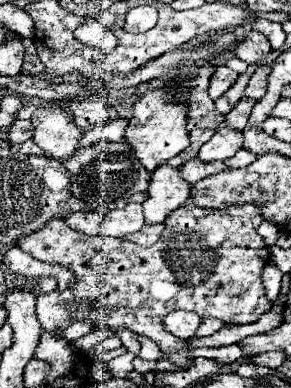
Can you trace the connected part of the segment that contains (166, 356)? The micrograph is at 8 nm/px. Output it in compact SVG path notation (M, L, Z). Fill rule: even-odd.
M186 203L186 205L178 207L178 209L166 219L166 223L164 223L166 229L164 229L160 241L158 241L156 245L152 245L152 247L140 247L140 245L130 243L130 241L126 241L126 239L112 239L112 237L106 237L106 235L88 237L88 235L78 233L78 231L74 231L72 227L68 227L66 221L60 219L60 217L52 217L52 219L50 219L44 227L40 227L38 231L20 237L20 239L16 241L16 247L20 247L22 251L30 253L32 257L38 257L40 261L54 261L54 263L66 265L66 267L68 267L70 271L74 271L74 275L76 275L76 285L74 285L74 289L70 289L70 291L66 291L66 293L52 291L52 293L46 293L46 295L42 295L42 297L36 297L36 301L38 301L38 303L36 303L36 311L38 311L38 321L40 321L40 325L42 325L42 331L50 331L52 335L56 335L56 331L58 331L58 337L64 337L66 341L76 341L76 339L80 339L82 335L86 335L86 333L90 333L90 331L94 329L94 315L96 315L96 327L98 327L98 325L100 325L100 327L112 327L112 329L126 327L126 329L130 329L130 331L134 331L134 333L138 333L138 335L144 335L144 337L152 339L152 341L160 347L162 357L160 357L158 361L172 361L172 363L178 365L178 369L188 369L188 367L192 367L192 363L194 363L194 359L188 357L188 353L190 353L192 349L186 345L186 341L182 341L182 339L166 333L162 321L164 321L164 317L166 317L168 313L172 313L172 311L176 311L176 309L184 309L184 311L196 313L196 315L202 317L202 319L204 319L204 317L216 317L216 319L220 319L220 321L254 323L262 313L266 313L266 311L270 309L270 301L264 297L264 285L262 285L262 279L260 279L262 269L264 269L266 261L270 259L270 251L268 251L268 247L264 245L264 239L262 239L260 235L256 235L256 227L258 227L260 223L262 223L260 211L258 211L256 205L250 205L250 203L246 203L246 205L230 205L230 209L226 209L226 211L206 211L206 209L198 209L196 205ZM64 299L90 299L90 301L92 301L92 311L90 311L82 321L74 321L74 323L62 327L62 323L64 323Z

